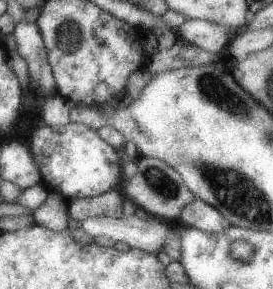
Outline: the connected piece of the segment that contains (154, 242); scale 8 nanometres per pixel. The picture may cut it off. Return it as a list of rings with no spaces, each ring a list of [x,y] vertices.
[[[135,214],[122,218],[88,216],[78,224],[92,239],[108,237],[114,243],[122,241],[130,248],[138,248],[149,254],[160,252],[170,230],[168,225],[156,216],[148,216],[143,220]]]

